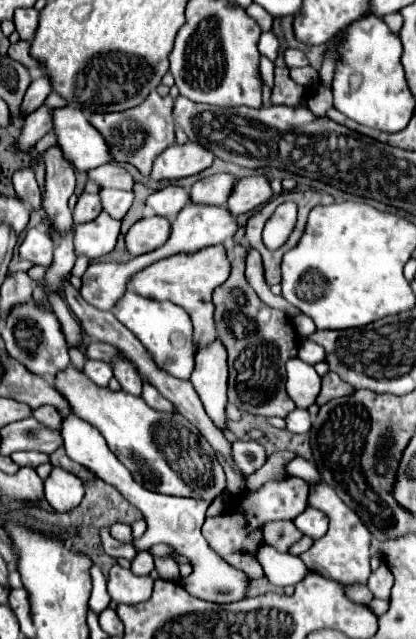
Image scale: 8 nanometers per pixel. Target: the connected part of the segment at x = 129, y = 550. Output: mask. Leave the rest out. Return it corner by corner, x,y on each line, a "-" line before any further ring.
107,528
101,530
101,540
103,540
103,550
105,550
109,556
117,558
117,560
119,560
119,558
125,558
125,560
131,562
131,560
139,554
139,550
135,548
133,542
119,542
119,540
111,538

